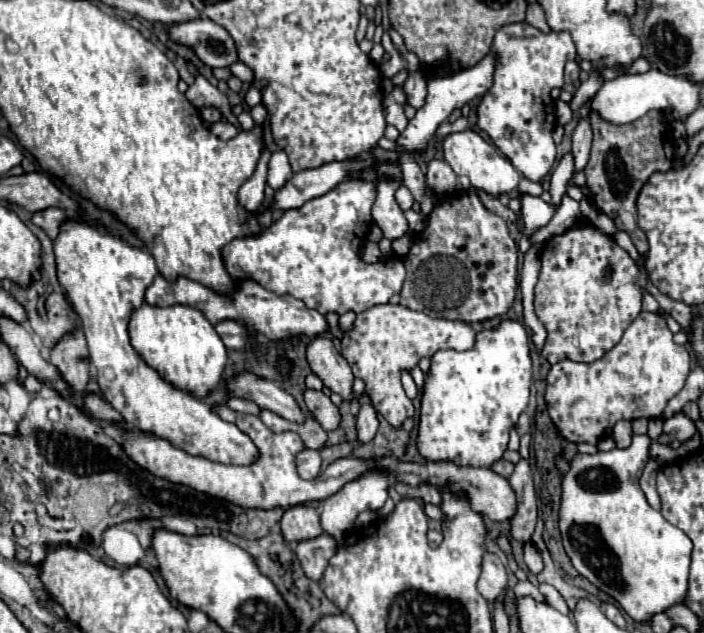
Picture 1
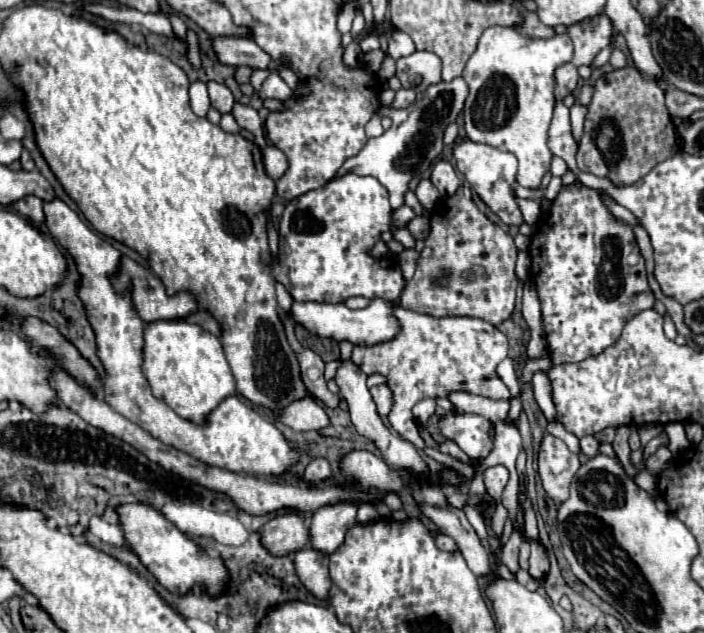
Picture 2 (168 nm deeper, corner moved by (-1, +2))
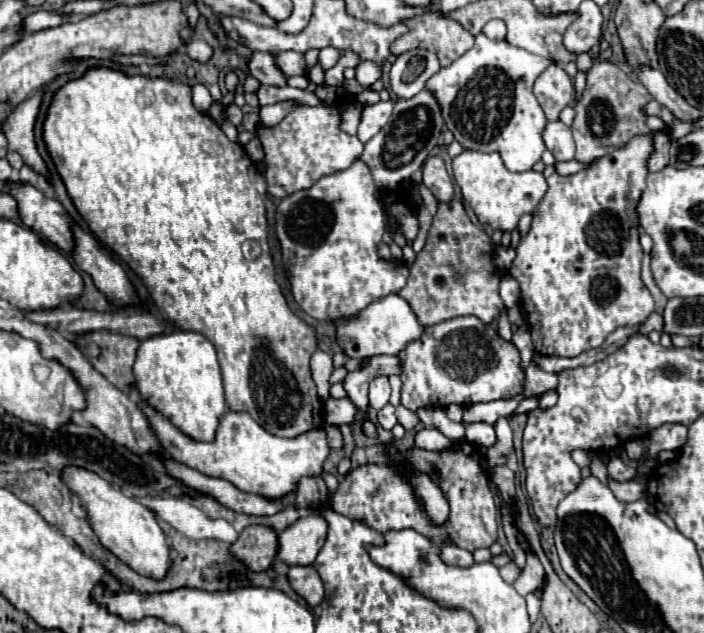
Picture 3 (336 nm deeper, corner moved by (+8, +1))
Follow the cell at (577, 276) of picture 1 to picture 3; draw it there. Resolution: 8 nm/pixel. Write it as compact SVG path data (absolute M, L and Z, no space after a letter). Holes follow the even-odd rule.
M636 135L626 145L596 159L590 167L576 175L548 177L548 193L544 195L528 235L516 247L516 259L508 271L520 285L520 305L526 313L532 343L538 355L576 357L582 351L600 347L618 327L634 327L644 323L654 311L650 291L640 279L644 251L638 239L638 201L646 189L648 159L654 155L654 135Z

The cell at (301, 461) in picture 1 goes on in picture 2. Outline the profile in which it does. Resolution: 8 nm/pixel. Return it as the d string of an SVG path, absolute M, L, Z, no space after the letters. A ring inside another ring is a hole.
M313 458L313 460L307 464L303 478L309 480L309 482L313 482L313 484L319 484L319 482L323 482L325 478L331 478L331 468L329 468L327 460L325 460L325 458Z

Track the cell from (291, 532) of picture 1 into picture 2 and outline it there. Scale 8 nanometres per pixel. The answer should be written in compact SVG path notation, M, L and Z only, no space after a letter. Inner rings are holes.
M299 512L277 514L263 526L263 546L275 556L285 556L309 546L311 534Z

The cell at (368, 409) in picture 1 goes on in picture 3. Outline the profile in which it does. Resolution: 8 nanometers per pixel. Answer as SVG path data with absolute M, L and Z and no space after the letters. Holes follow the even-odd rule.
M380 375L370 383L370 407L380 411L390 399L390 383L388 377Z

